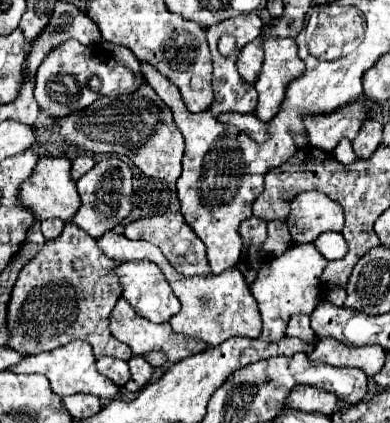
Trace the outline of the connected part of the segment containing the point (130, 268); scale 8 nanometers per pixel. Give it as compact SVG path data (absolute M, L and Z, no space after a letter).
M125 261L117 267L113 267L111 275L117 275L117 279L121 283L123 299L127 299L131 303L131 307L137 311L137 315L141 315L145 319L151 319L153 323L165 323L173 315L177 315L177 311L181 309L179 299L173 295L165 275L151 261Z

